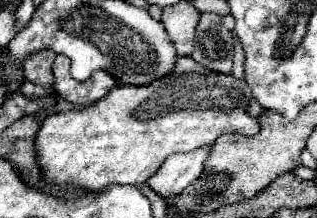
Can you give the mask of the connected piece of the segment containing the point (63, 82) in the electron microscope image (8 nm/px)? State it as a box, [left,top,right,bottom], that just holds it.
[53,56,117,104]

